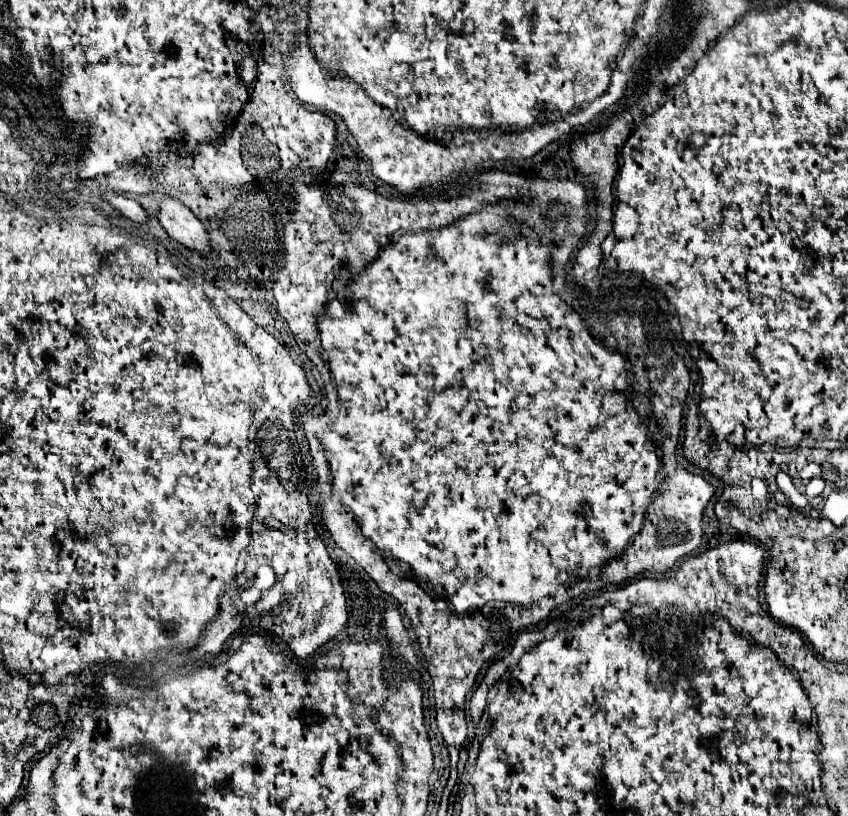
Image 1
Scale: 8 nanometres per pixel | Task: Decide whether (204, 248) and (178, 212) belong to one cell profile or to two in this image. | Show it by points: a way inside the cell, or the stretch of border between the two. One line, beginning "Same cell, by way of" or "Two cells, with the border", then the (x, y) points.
Same cell, by way of (192, 229)

